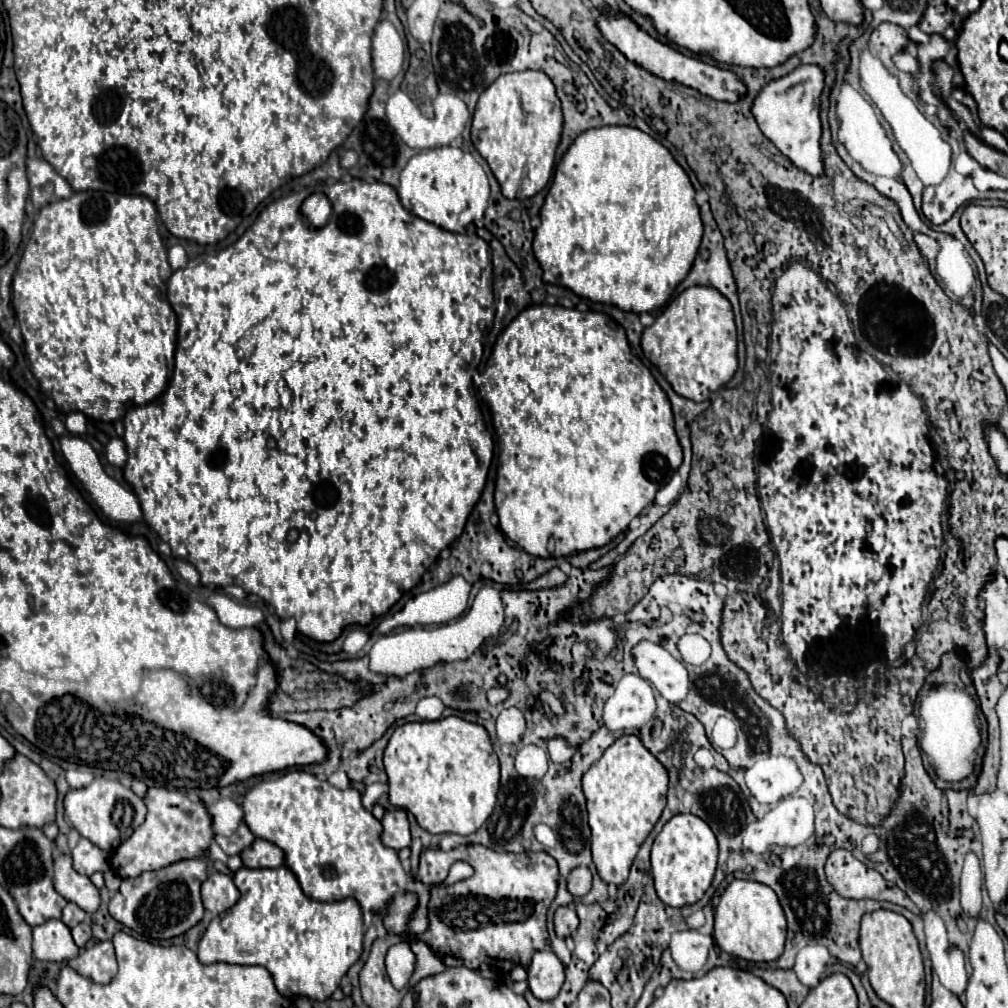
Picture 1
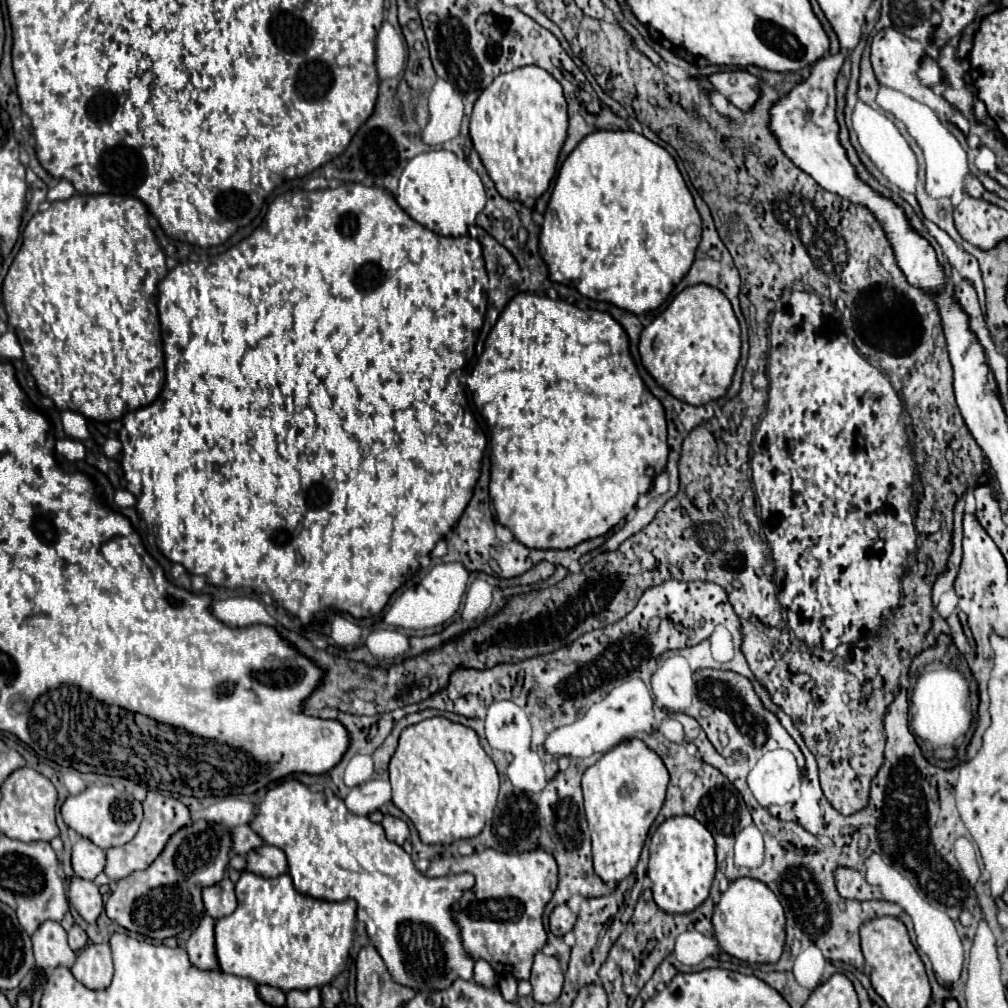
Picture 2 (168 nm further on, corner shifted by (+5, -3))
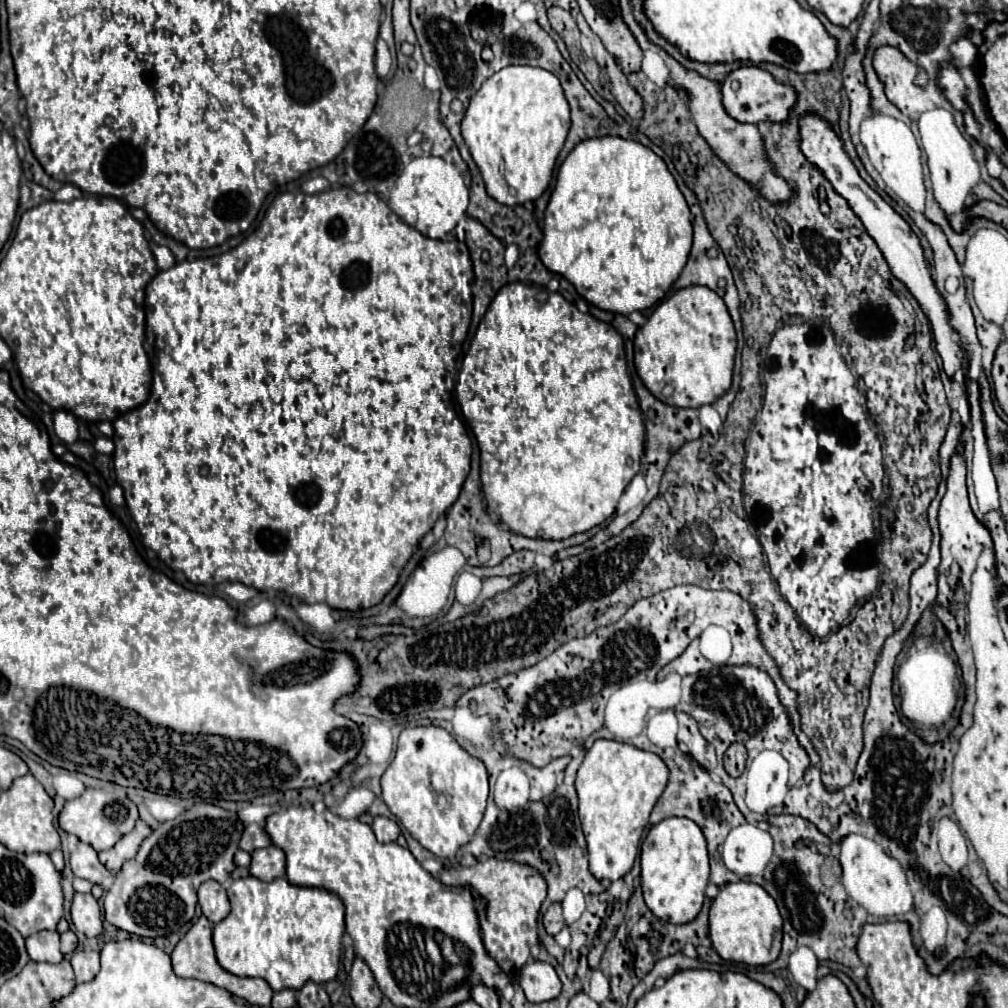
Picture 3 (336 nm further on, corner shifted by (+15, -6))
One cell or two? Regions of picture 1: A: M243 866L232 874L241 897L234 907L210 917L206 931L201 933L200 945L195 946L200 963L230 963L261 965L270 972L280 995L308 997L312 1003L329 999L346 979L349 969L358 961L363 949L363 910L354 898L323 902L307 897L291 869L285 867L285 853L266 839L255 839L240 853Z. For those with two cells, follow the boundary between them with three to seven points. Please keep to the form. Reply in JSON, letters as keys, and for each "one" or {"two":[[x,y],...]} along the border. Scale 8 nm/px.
{"A":{"two":[[284,865],[257,868],[243,866]]}}

